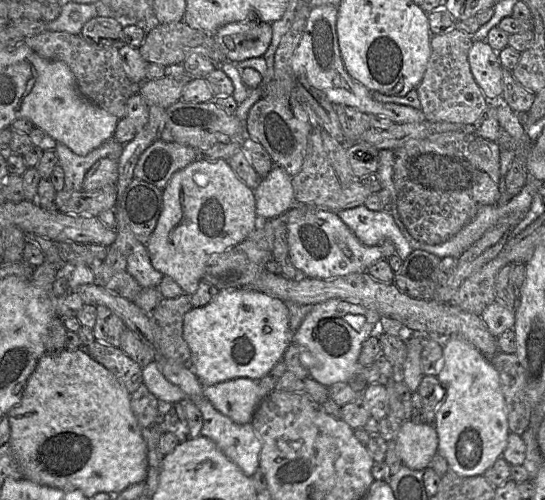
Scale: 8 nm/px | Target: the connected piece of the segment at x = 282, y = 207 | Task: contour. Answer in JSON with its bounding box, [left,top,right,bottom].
[254,166,297,221]

